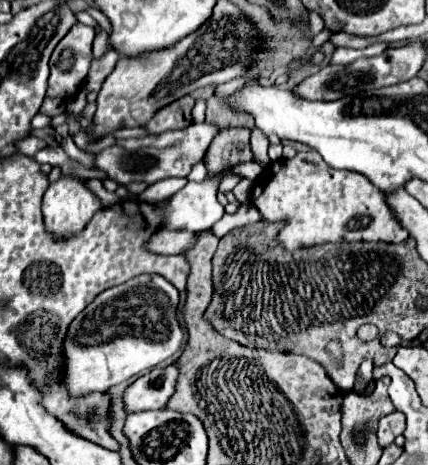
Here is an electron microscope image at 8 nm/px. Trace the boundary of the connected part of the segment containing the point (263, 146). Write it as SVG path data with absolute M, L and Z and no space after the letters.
M252 129L250 146L254 155L254 161L263 168L266 168L271 163L268 156L269 144L268 138L259 129Z

